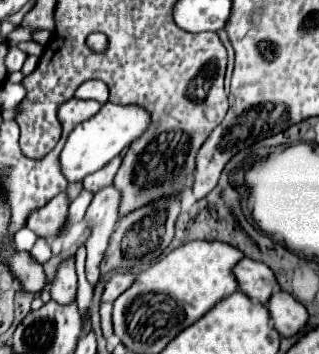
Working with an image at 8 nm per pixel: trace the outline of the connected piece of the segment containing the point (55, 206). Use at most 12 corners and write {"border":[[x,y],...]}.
{"border":[[67,193],[27,217],[39,237],[57,233],[65,223]]}

